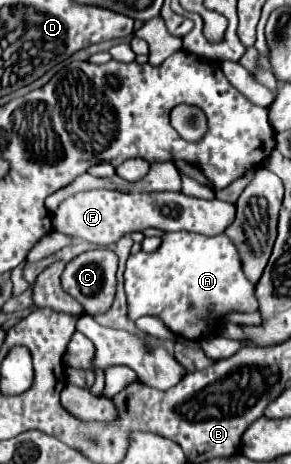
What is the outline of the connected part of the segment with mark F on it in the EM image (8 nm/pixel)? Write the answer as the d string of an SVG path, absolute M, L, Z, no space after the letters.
M87 190L79 192L53 212L55 232L67 234L71 238L81 238L97 246L109 246L131 232L141 232L145 228L159 228L163 232L197 232L203 236L217 236L225 232L235 220L235 206L221 200L201 200L191 198L181 192L145 192L127 194L117 190Z

